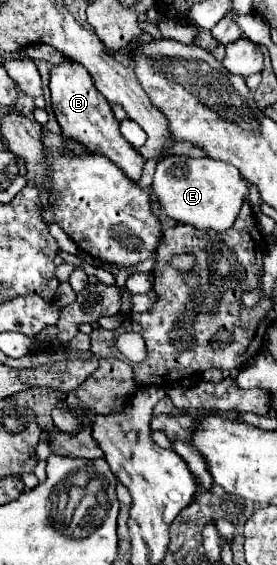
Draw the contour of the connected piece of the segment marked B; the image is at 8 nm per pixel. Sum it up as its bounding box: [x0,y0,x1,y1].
[50,59,144,181]

